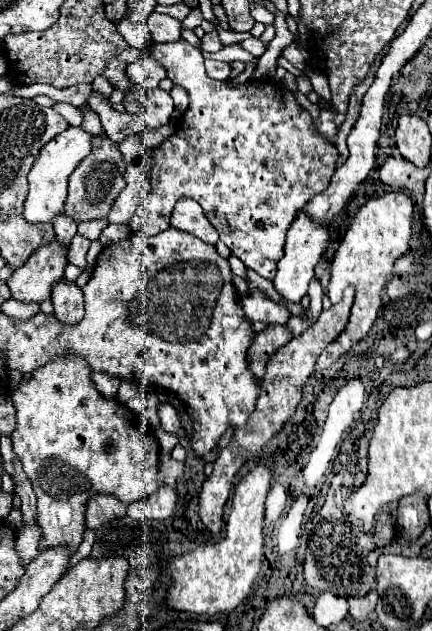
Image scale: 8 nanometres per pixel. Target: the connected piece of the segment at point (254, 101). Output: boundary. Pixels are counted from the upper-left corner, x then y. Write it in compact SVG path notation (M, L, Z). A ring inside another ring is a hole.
M186 40L154 44L150 54L166 66L168 78L188 92L190 106L182 114L178 132L152 152L152 194L146 202L148 214L144 218L142 232L148 236L164 232L174 204L180 198L192 198L202 206L206 218L218 230L220 240L230 248L230 252L238 260L242 260L246 268L252 268L266 280L272 280L276 276L276 264L284 254L286 230L290 228L302 206L312 196L328 188L338 158L334 144L312 130L310 114L296 102L296 96L292 92L278 86L276 82L248 81L230 86L228 82L210 80L204 74L200 50L190 46Z

